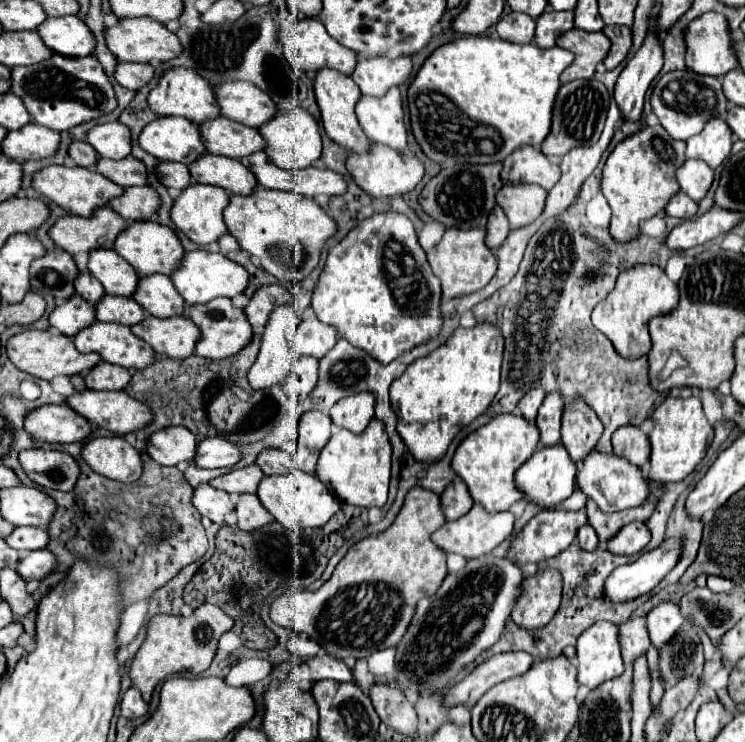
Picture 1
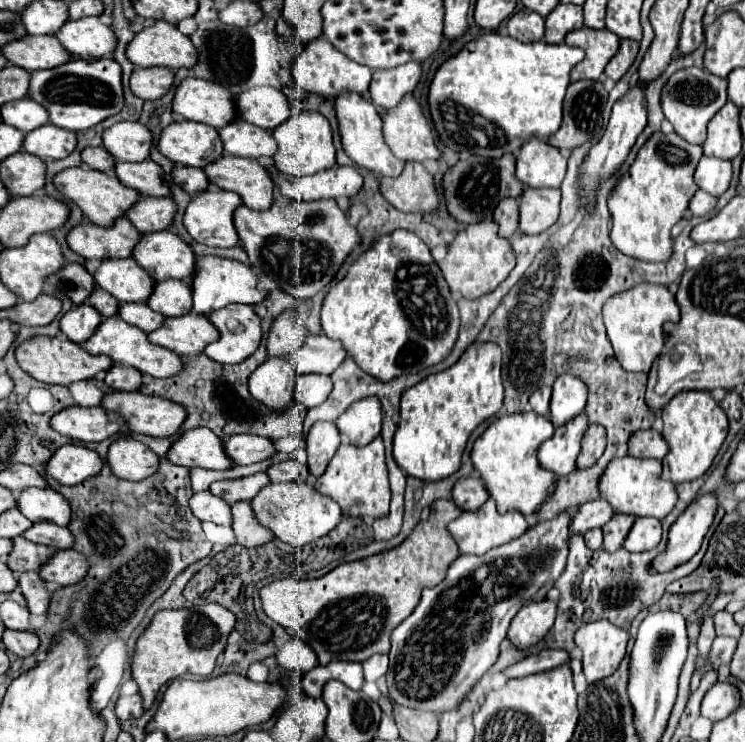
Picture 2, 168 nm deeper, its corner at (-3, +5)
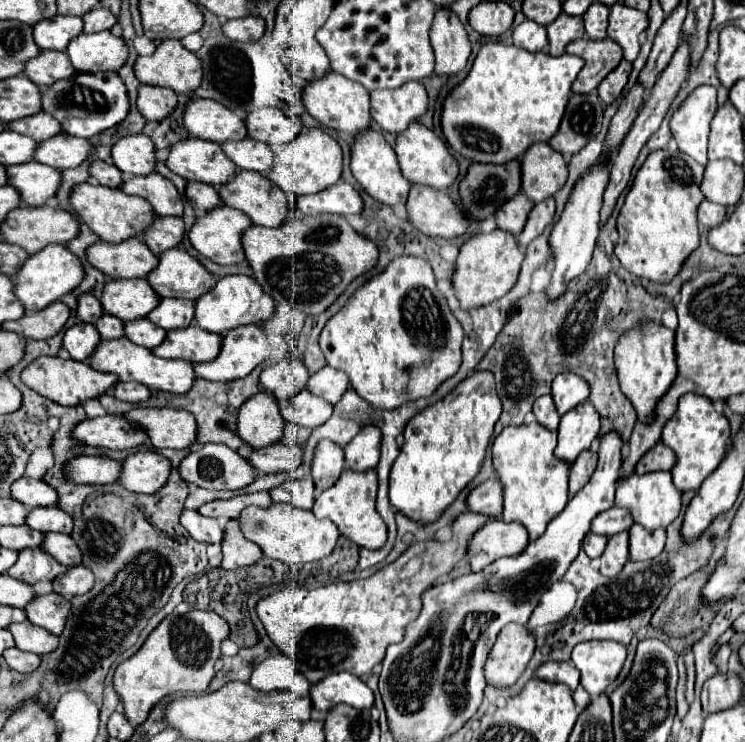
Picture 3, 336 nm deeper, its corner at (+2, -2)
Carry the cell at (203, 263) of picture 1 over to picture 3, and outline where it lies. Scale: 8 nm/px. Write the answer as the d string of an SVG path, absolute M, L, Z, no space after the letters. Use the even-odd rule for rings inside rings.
M225 275L221 277L215 287L201 295L195 301L195 323L211 333L223 335L227 329L233 329L237 325L247 325L247 323L263 323L271 319L275 313L275 301L267 293L263 293L261 285L253 277L247 275Z

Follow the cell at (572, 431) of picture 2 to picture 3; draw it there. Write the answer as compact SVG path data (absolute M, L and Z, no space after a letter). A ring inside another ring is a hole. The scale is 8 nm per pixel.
M589 401L581 403L577 409L571 409L561 417L559 423L559 439L555 447L557 459L565 463L573 463L577 455L591 447L591 441L599 433L599 417Z

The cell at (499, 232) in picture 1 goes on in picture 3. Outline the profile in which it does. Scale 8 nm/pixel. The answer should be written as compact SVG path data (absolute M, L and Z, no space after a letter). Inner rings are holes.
M517 193L517 197L509 199L505 205L501 205L501 209L497 209L497 213L495 213L497 227L511 235L519 235L525 227L531 207L533 207L533 203L525 195Z

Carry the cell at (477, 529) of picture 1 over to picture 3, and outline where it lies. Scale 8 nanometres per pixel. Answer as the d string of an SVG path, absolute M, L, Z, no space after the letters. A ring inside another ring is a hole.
M491 517L481 529L477 529L467 547L467 559L471 569L483 569L497 557L517 555L529 543L527 529L517 521L503 521L501 517Z

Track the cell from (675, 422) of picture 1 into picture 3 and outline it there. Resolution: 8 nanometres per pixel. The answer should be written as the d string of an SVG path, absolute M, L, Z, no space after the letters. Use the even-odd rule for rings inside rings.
M685 393L679 399L679 407L673 413L673 417L665 423L663 433L661 433L661 443L671 447L675 451L677 463L671 469L673 475L673 485L679 491L697 491L701 483L719 467L727 443L729 443L729 421L723 413L717 413L713 409L711 399L701 397L697 393Z

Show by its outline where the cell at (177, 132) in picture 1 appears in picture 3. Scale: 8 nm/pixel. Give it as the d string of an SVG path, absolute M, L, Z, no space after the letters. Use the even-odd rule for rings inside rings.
M193 137L171 145L165 165L183 179L207 185L221 185L237 171L219 143Z

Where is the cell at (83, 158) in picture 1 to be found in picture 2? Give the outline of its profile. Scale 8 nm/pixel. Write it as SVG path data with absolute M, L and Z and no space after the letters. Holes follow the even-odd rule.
M98 146L98 148L86 148L82 152L82 162L86 166L94 168L94 170L100 170L100 172L108 172L116 164L114 156L106 148L102 148L102 146Z

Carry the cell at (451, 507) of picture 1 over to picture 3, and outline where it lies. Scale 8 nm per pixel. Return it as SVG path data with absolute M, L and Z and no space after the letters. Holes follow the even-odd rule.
M487 479L467 495L467 509L481 515L501 515L501 485Z

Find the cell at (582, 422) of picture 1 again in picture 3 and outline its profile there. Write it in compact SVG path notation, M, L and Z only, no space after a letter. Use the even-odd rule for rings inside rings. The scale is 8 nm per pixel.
M591 449L583 451L575 463L571 465L571 475L569 475L569 495L575 495L593 475L597 467L597 453L593 453Z

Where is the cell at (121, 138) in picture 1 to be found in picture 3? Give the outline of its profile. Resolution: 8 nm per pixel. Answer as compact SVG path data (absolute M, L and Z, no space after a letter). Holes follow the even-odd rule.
M143 133L121 137L113 145L111 157L113 157L113 163L123 173L147 175L155 167L155 147L153 147L153 141L147 135L143 135Z

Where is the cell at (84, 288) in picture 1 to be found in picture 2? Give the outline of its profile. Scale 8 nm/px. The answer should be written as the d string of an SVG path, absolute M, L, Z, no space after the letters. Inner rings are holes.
M96 288L92 292L92 296L88 298L88 304L94 306L102 316L108 316L108 318L116 316L118 314L118 306L120 306L120 302L112 294L108 294L106 290L100 290L100 288Z

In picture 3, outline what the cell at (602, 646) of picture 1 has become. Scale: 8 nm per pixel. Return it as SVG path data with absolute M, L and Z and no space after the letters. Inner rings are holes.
M583 641L571 653L581 673L581 685L589 695L603 693L619 675L627 649L617 641Z

